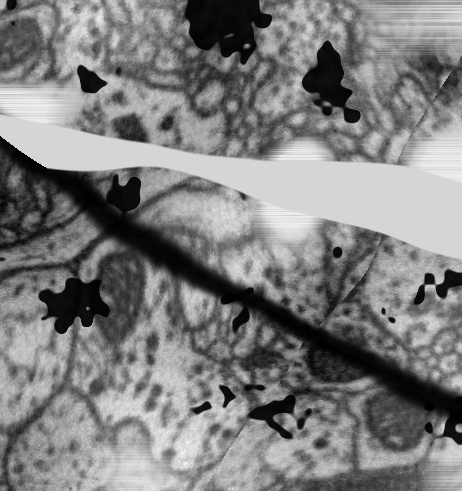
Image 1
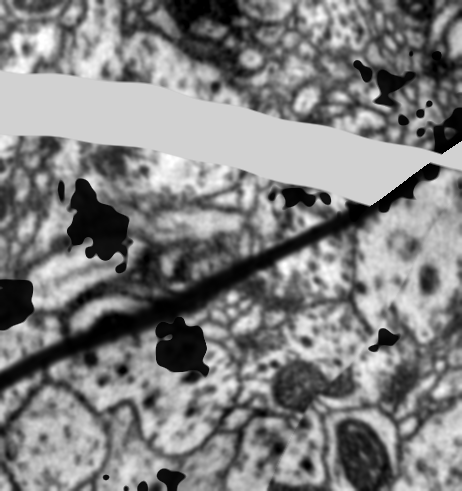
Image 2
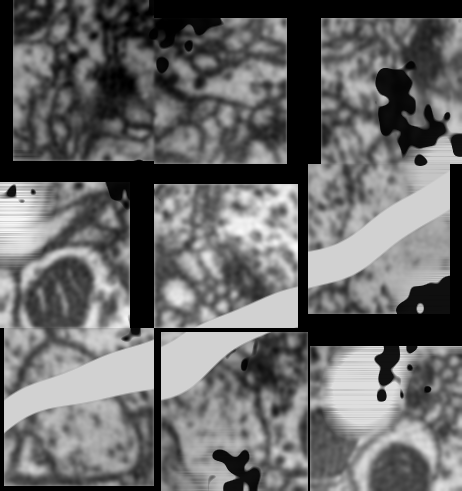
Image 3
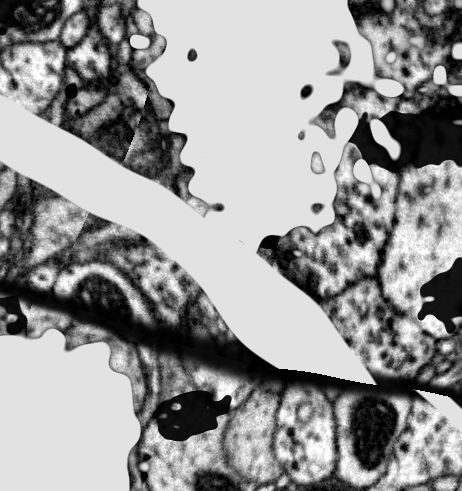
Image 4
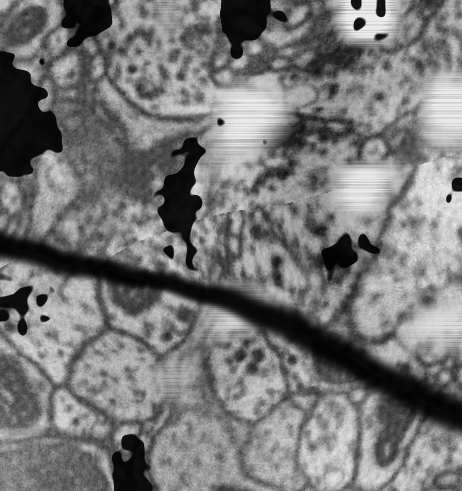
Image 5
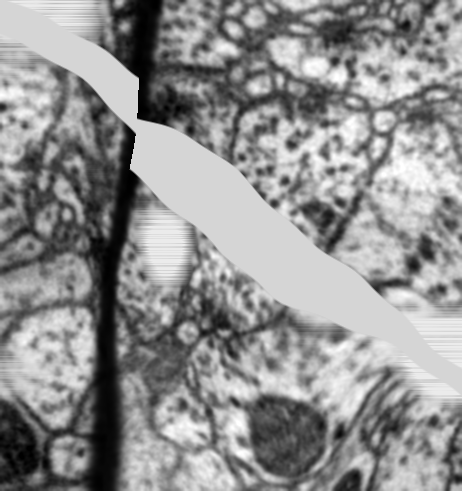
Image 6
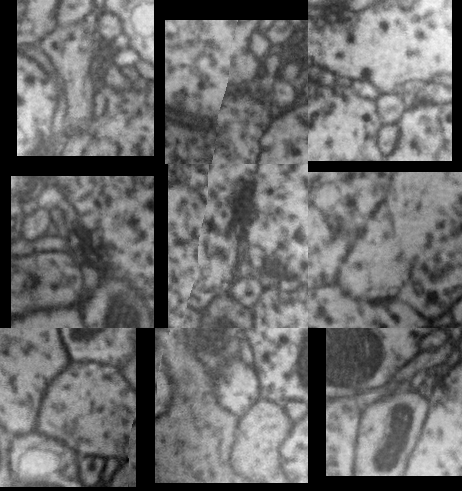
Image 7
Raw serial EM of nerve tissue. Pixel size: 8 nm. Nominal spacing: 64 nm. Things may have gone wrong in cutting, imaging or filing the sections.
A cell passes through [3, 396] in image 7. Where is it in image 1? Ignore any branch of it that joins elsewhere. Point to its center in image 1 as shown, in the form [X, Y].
[22, 337]

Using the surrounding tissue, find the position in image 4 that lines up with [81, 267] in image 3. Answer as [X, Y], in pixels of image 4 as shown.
[112, 284]

